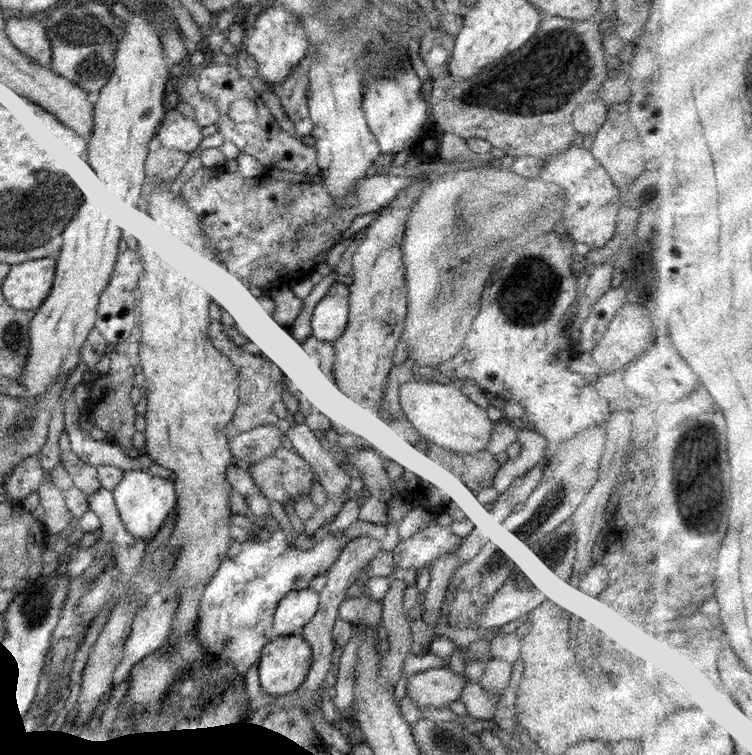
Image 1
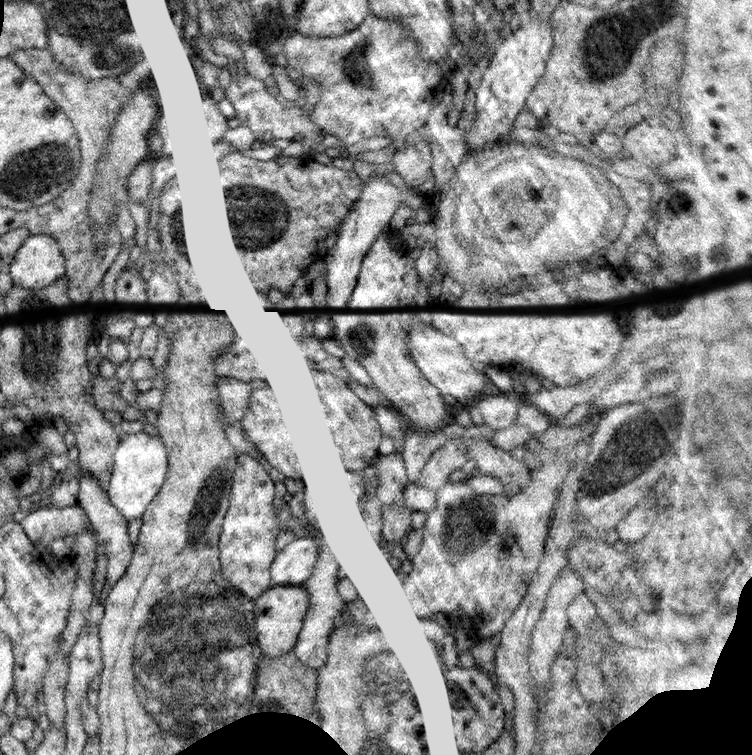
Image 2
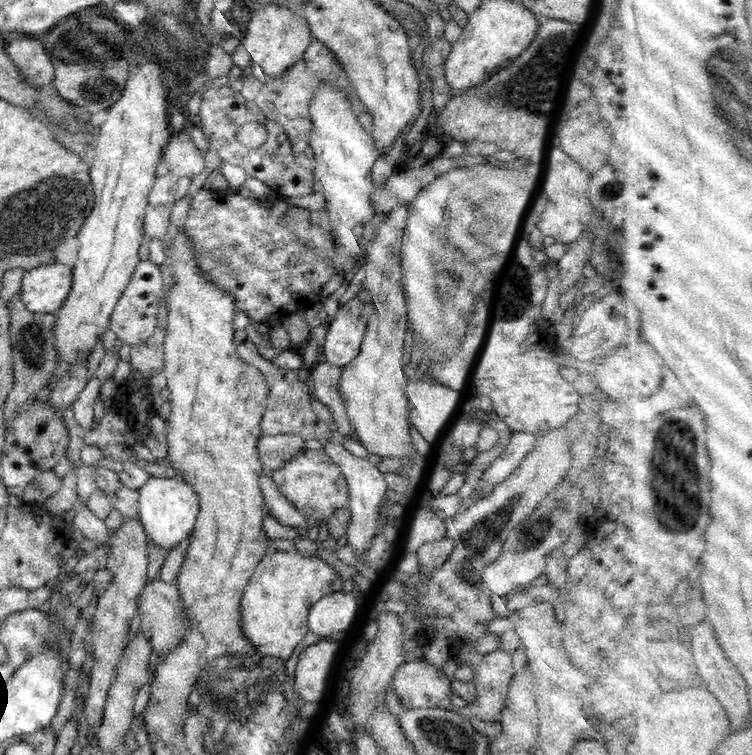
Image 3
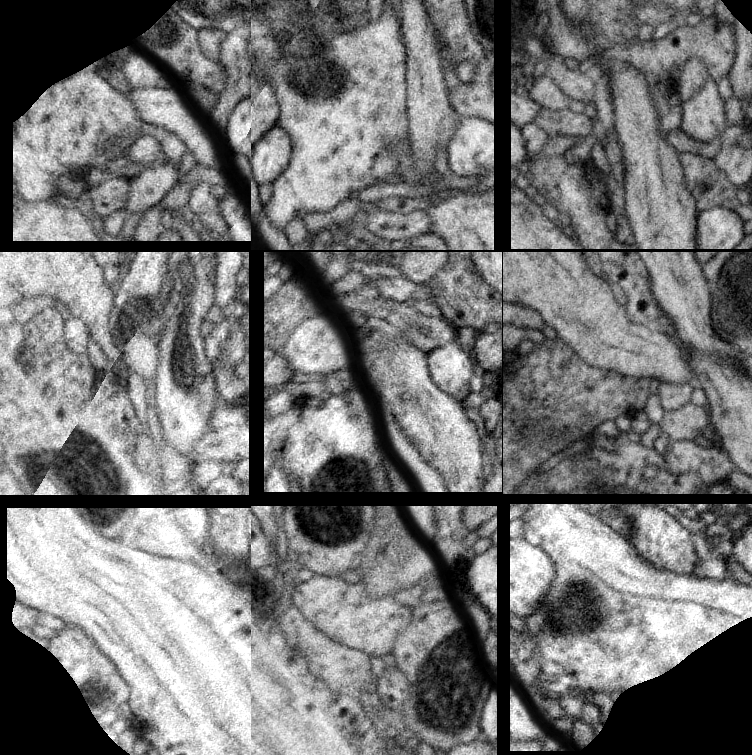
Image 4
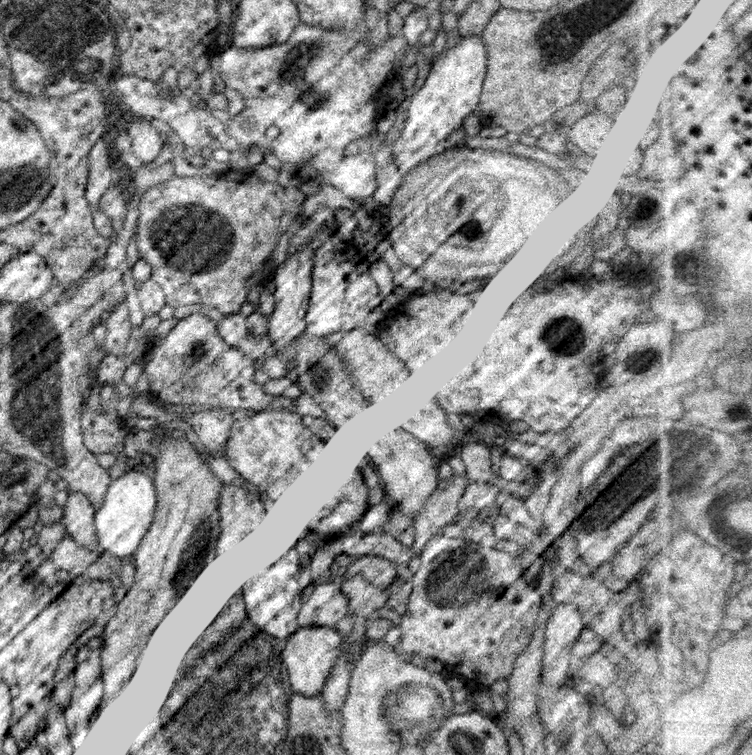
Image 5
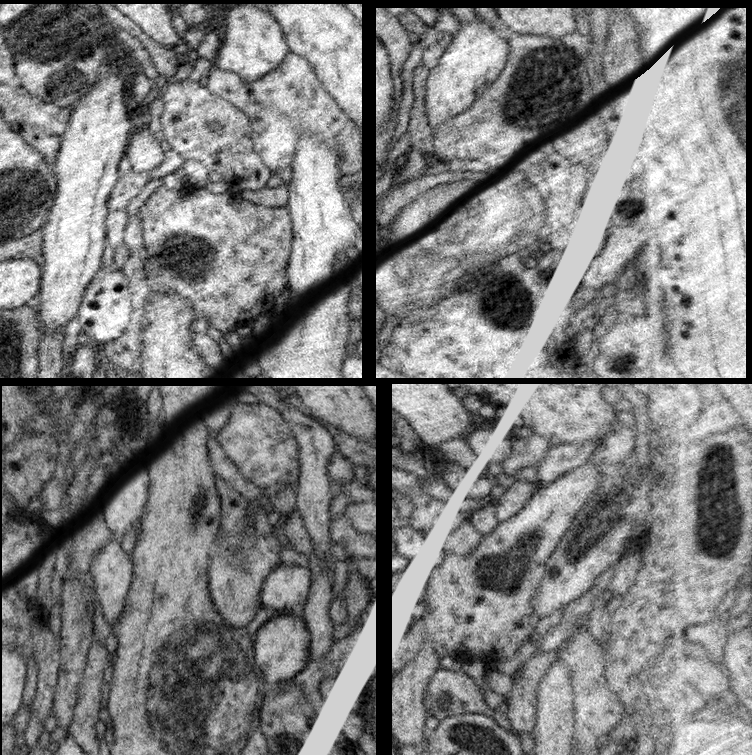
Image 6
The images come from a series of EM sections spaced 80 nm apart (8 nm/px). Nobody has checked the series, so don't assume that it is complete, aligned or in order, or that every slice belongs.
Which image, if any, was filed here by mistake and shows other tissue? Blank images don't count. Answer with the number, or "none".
none

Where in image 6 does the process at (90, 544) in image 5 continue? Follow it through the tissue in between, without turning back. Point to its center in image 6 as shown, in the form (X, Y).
(112, 573)

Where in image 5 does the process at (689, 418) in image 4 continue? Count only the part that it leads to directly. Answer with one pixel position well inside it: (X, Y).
(148, 144)

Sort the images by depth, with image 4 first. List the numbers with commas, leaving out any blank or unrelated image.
4, 1, 3, 6, 2, 5

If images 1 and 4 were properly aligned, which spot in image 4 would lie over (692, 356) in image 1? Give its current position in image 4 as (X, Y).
(164, 564)

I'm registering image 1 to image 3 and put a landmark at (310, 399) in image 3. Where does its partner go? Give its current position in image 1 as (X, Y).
(280, 393)

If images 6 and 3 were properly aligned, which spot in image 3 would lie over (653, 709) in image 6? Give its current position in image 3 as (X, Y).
(614, 686)

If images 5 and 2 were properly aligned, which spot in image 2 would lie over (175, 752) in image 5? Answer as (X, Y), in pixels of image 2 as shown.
(142, 705)

